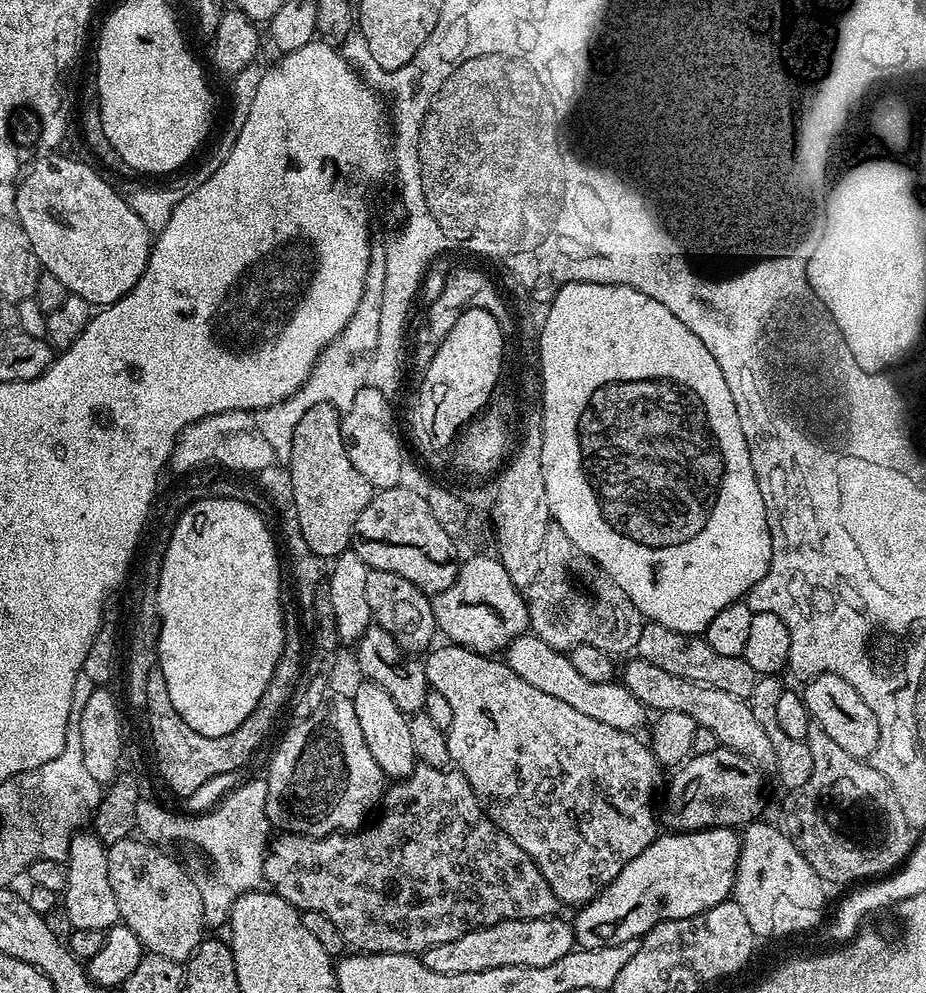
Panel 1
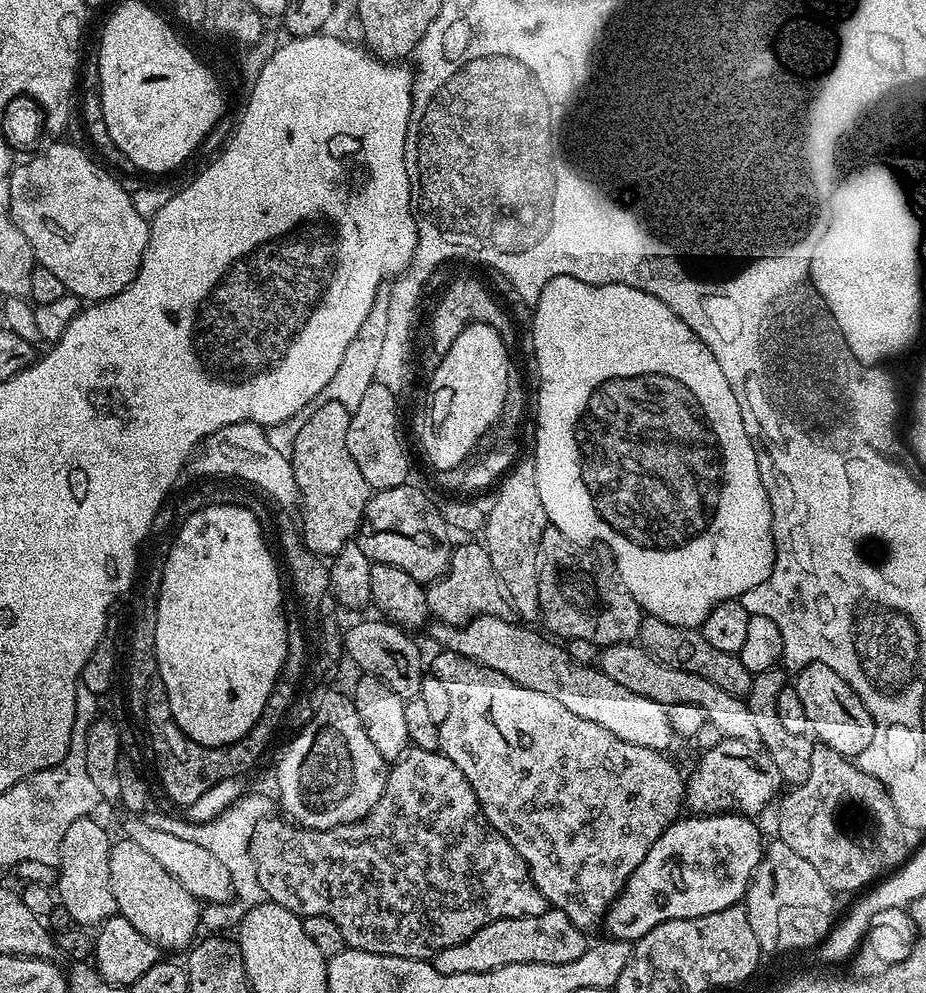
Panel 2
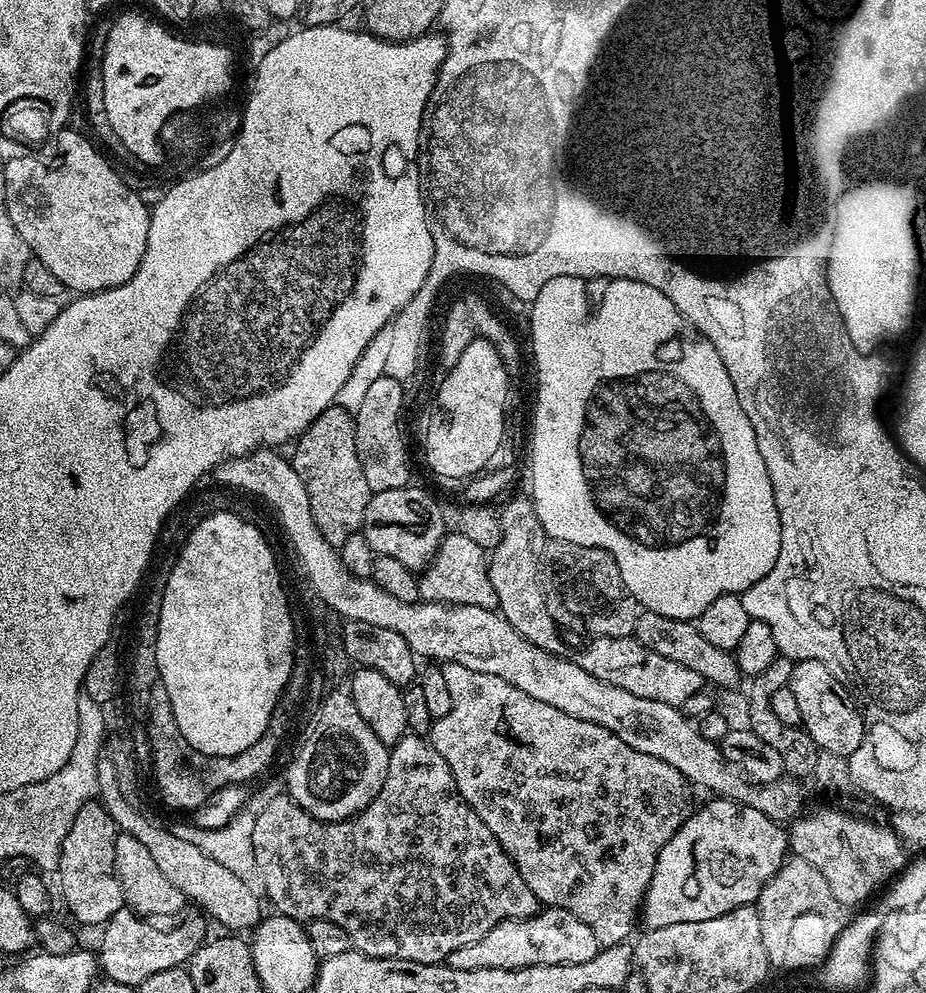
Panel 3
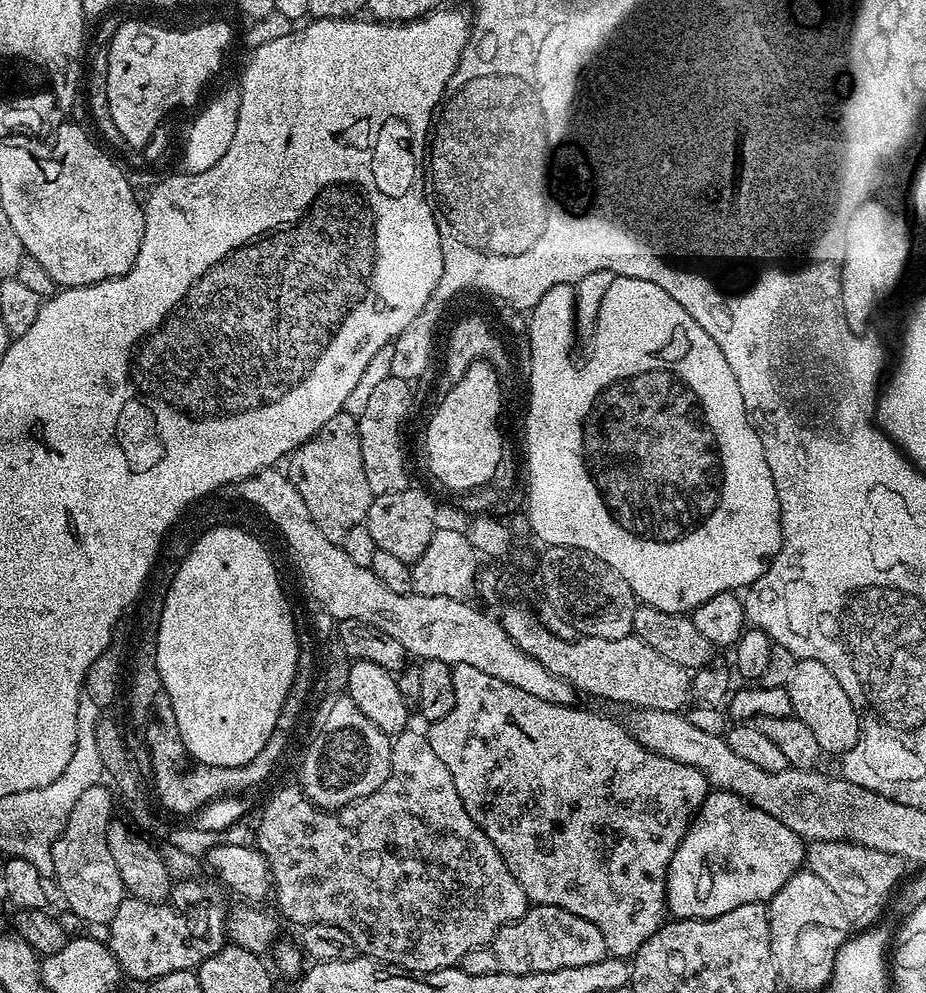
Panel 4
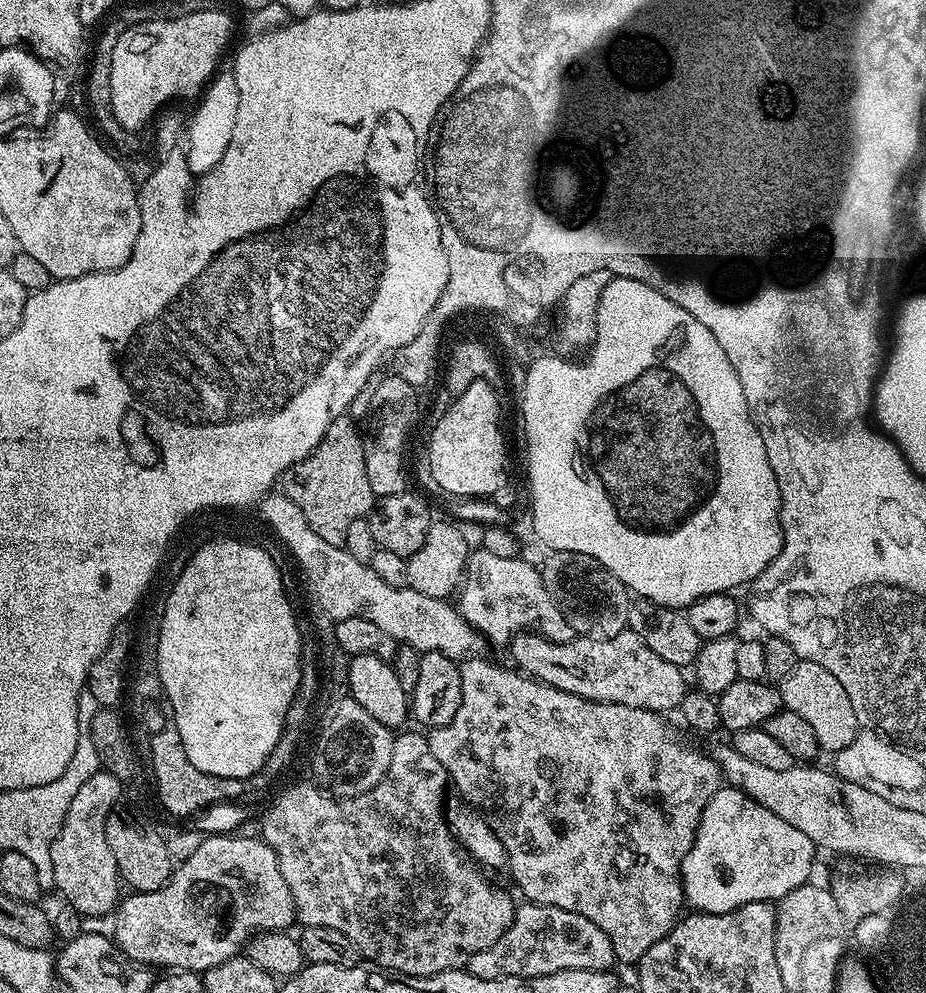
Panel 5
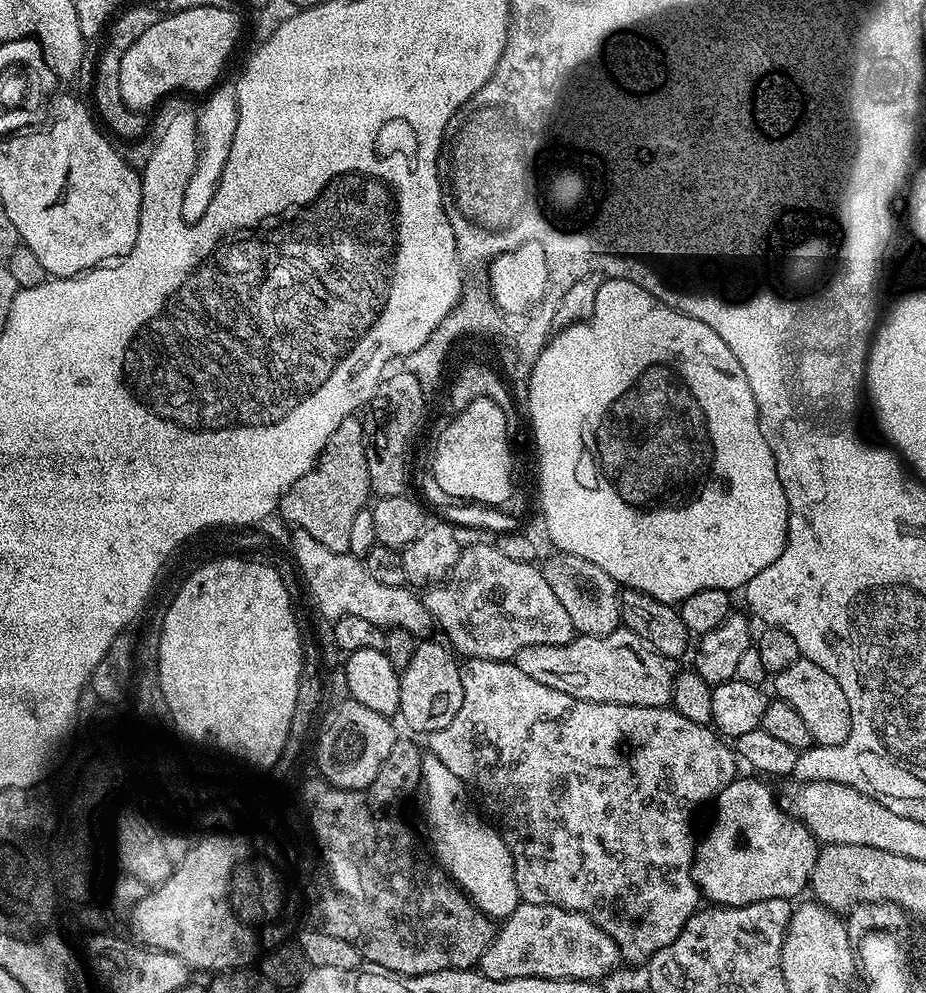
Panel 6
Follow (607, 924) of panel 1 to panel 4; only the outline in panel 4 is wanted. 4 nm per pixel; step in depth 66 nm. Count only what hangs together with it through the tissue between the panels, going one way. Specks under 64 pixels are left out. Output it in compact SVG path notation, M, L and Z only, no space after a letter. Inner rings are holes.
M709 791L708 797L704 799L696 815L691 817L688 833L682 838L678 850L674 850L674 858L668 867L668 880L664 883L667 911L673 917L682 920L709 920L710 918L718 918L722 914L730 914L730 910L738 910L738 906L764 904L771 900L774 894L778 894L778 890L782 890L782 886L795 872L801 871L802 865L805 863L805 849L806 844L802 837L794 834L794 830L790 830L790 826L782 826L782 822L778 822L778 818L770 818L770 814L766 814L766 810L758 810L742 798L738 798L729 792Z

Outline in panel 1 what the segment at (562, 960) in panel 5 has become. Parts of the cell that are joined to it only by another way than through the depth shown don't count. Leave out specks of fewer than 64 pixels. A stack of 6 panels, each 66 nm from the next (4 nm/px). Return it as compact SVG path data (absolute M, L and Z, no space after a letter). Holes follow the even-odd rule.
M543 916L537 920L499 920L494 926L464 932L462 938L454 938L454 942L430 946L422 953L422 959L427 968L438 974L466 974L506 966L550 966L550 962L558 962L558 958L577 947L571 923L560 919Z

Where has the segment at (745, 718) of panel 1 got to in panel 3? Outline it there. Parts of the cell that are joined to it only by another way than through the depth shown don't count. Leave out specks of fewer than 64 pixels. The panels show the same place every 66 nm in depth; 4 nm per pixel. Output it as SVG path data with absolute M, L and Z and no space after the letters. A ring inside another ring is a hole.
M597 636L589 639L579 649L578 655L578 663L582 670L586 670L586 674L602 682L610 682L610 686L630 690L630 694L638 694L638 698L654 698L658 702L682 706L686 698L701 692L706 684L696 671L689 670L678 662L670 662L670 658L654 654L654 650L646 650L646 646L642 646L632 636Z

